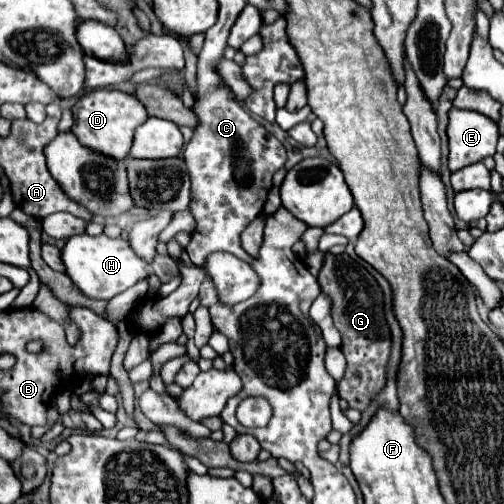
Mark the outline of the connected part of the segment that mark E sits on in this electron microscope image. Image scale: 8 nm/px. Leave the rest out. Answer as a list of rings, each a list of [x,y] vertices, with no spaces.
[[[451,108],[449,112],[449,170],[455,172],[495,154],[499,140],[497,124],[473,110]]]

